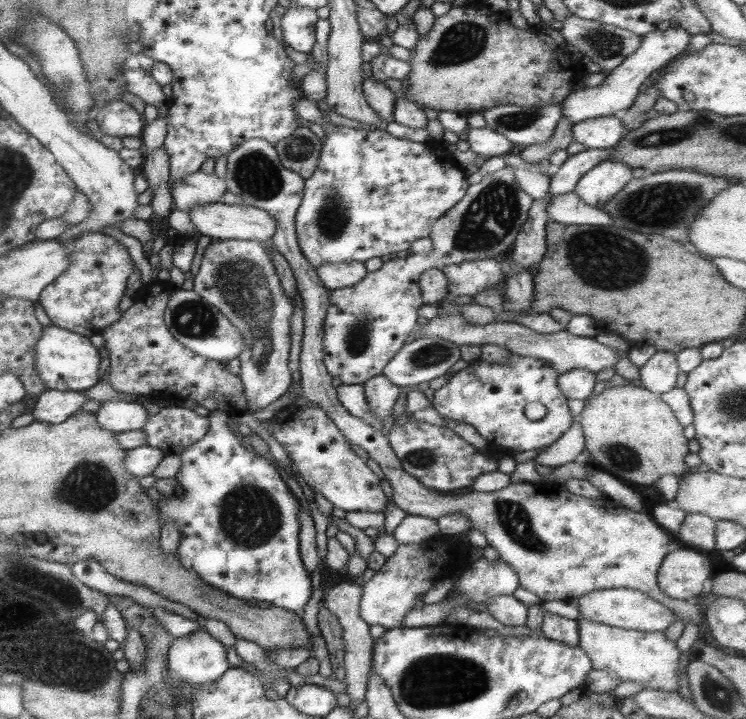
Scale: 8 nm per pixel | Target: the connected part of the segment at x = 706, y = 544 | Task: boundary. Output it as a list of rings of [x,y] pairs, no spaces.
[[[685,513],[674,537],[681,545],[683,542],[689,544],[687,548],[711,550],[714,548],[715,523],[715,520],[704,514]]]

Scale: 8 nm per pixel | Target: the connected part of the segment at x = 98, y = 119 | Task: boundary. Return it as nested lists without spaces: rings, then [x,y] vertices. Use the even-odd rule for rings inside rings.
[[[121,100],[106,102],[101,108],[95,107],[91,112],[97,126],[107,136],[117,136],[120,139],[123,137],[139,137],[145,125],[143,117],[132,106]]]

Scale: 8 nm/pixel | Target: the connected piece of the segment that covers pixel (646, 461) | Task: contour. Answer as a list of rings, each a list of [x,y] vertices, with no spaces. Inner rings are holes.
[[[626,382],[624,385],[612,386],[586,399],[580,411],[580,429],[584,438],[584,448],[590,455],[590,464],[610,474],[613,478],[627,484],[651,485],[663,474],[683,476],[686,465],[683,457],[688,453],[687,439],[683,437],[681,424],[677,422],[670,408],[658,395]]]

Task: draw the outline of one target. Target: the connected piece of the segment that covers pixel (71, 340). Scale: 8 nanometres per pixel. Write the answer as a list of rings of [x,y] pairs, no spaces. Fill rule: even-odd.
[[[43,323],[43,330],[34,346],[36,373],[45,389],[84,391],[101,379],[98,348],[93,347],[87,337]]]

